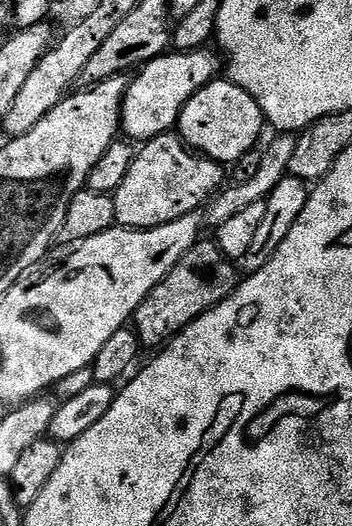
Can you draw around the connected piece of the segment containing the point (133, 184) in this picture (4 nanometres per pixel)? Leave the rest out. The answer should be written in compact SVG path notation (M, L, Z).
M175 132L163 133L153 141L143 142L133 156L130 171L126 171L126 179L122 179L122 187L118 187L114 194L117 222L126 229L153 229L182 219L182 215L203 210L221 192L225 184L224 177L226 181L225 166L219 161L197 155Z

